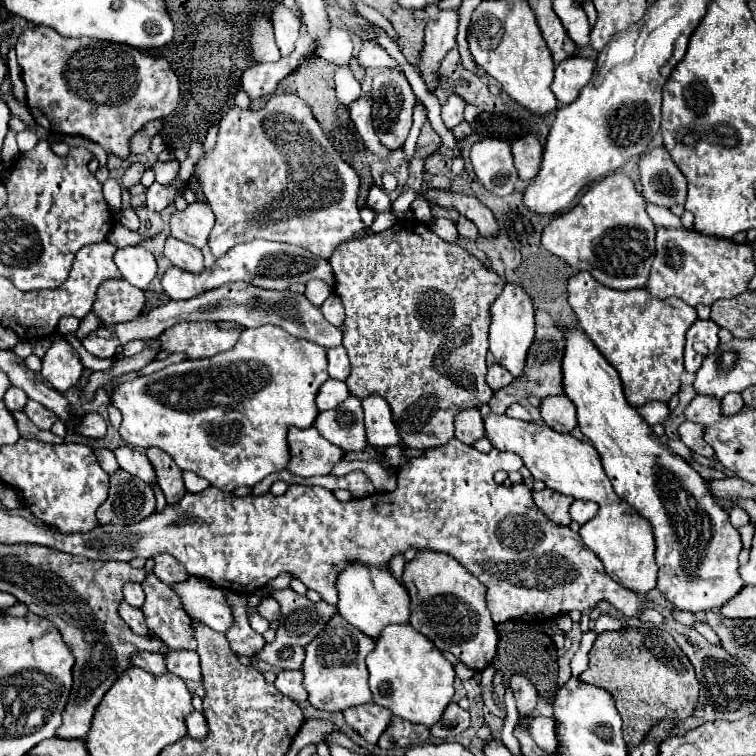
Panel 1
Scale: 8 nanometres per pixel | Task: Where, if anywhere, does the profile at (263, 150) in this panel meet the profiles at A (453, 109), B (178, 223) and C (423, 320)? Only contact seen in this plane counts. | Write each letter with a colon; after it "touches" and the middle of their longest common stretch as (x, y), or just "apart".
A: apart
B: touches (214, 221)
C: touches (337, 246)

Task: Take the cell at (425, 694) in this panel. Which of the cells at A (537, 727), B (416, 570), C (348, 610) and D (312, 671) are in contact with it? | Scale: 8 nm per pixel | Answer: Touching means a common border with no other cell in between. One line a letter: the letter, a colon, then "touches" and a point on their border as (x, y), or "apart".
A: apart
B: touches (425, 635)
C: touches (390, 623)
D: touches (368, 670)

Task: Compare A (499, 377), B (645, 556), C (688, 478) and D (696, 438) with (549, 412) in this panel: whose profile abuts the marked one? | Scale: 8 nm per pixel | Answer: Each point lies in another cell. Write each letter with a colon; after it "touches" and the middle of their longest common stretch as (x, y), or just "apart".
A: apart
B: touches (553, 429)
C: touches (573, 405)
D: apart

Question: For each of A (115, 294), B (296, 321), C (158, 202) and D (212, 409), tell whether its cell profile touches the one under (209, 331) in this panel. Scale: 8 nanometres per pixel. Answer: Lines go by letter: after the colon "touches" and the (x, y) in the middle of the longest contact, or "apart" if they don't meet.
A: apart
B: touches (185, 321)
C: apart
D: touches (216, 353)

